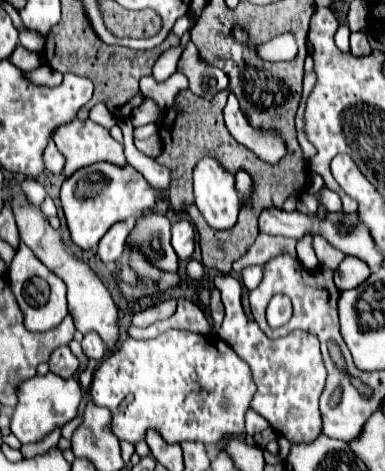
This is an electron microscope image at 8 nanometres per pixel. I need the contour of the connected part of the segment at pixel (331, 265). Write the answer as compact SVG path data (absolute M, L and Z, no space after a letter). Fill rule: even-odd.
M316 238L312 242L314 242L314 252L316 252L316 258L318 258L318 266L334 272L338 268L340 260L344 260L344 254L340 254L336 248L330 248L324 238Z

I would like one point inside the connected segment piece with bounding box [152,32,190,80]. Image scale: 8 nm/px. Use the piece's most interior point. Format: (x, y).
(165, 65)

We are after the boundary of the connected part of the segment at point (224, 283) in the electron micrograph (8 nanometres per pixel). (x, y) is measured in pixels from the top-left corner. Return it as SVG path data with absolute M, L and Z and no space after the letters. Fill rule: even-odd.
M218 274L214 278L214 286L222 292L222 302L226 308L224 322L218 330L218 336L236 350L242 360L252 368L254 382L258 386L258 392L252 400L252 410L262 414L270 426L284 438L288 438L292 444L296 442L310 442L316 436L320 436L320 410L318 410L318 398L326 384L326 368L320 356L320 344L318 338L304 330L294 330L288 336L282 336L278 340L270 340L256 322L250 322L242 310L240 296L242 296L242 284L230 274Z

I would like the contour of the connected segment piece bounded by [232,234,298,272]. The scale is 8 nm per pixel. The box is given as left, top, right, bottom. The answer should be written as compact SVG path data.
M258 234L256 242L250 246L250 250L240 258L240 262L232 264L234 272L242 272L246 266L252 264L266 264L268 260L288 254L296 258L296 242L298 240L288 240L282 236L268 236L268 234Z

